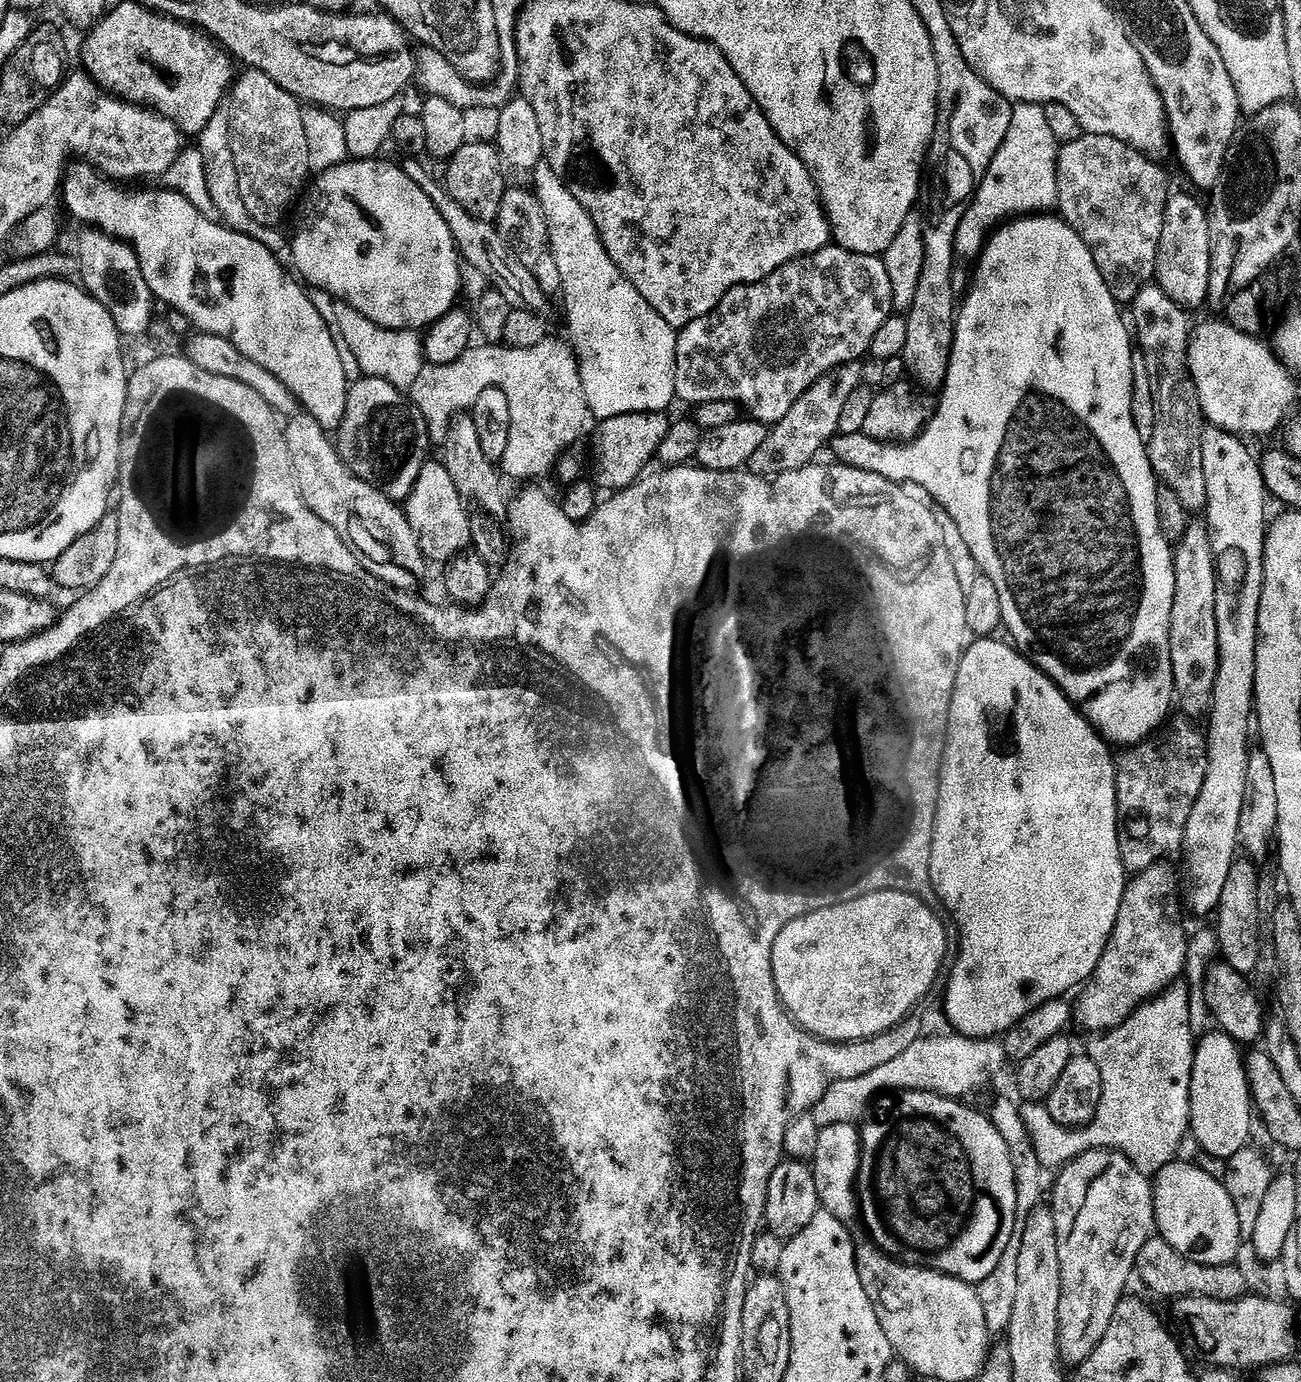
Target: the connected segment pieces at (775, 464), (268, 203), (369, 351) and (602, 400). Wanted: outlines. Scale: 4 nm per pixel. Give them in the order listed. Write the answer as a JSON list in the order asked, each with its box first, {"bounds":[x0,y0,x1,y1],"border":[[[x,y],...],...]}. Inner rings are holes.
[{"bounds":[763,363,862,474],"border":[[[859,363],[842,364],[838,368],[833,368],[822,378],[818,378],[818,382],[814,382],[814,386],[810,386],[812,391],[812,400],[828,400],[828,408],[824,408],[824,412],[820,412],[820,408],[812,408],[812,420],[808,420],[808,416],[804,416],[804,412],[793,412],[786,414],[786,418],[782,418],[780,423],[771,429],[772,432],[767,433],[766,440],[772,443],[772,460],[768,460],[764,464],[763,471],[768,474],[779,474],[781,472],[792,472],[795,468],[803,468],[806,464],[811,464],[817,459],[816,456],[836,436],[832,428],[840,432],[840,425],[836,420],[842,422],[843,414],[841,412],[832,412],[832,404],[836,404],[836,408],[846,410],[847,404],[844,400],[850,402],[848,392],[853,395],[852,384],[862,384],[862,374],[860,374]],[[828,416],[836,416],[836,420],[828,420]]]},{"bounds":[230,70,314,228],"border":[[[248,70],[245,73],[235,81],[230,92],[232,148],[239,172],[238,197],[254,223],[272,228],[282,223],[292,203],[301,199],[314,172],[311,168],[313,150],[303,122],[305,109],[296,93],[287,92],[279,80],[265,72]]]},{"bounds":[315,294,426,390],"border":[[[320,294],[315,297],[316,307],[326,314],[327,319],[334,325],[335,331],[348,339],[356,360],[365,377],[376,376],[388,380],[399,390],[411,389],[416,379],[426,367],[424,341],[419,331],[408,326],[385,326],[375,324],[364,313],[353,308],[347,302],[337,302],[331,295]]]},{"bounds":[550,224,680,422],"border":[[[560,224],[560,228],[556,228],[556,235],[551,238],[550,248],[564,280],[562,299],[568,311],[568,328],[572,331],[570,340],[580,358],[580,368],[584,371],[584,385],[588,391],[592,415],[597,421],[603,422],[615,416],[639,412],[667,413],[667,408],[676,396],[676,372],[678,376],[680,355],[677,329],[652,309],[650,302],[642,298],[640,291],[616,265],[604,245],[598,224],[584,224],[584,232],[588,232],[584,248],[576,248],[576,240],[572,240],[568,232],[576,232],[576,228],[572,228],[572,224]]]}]

